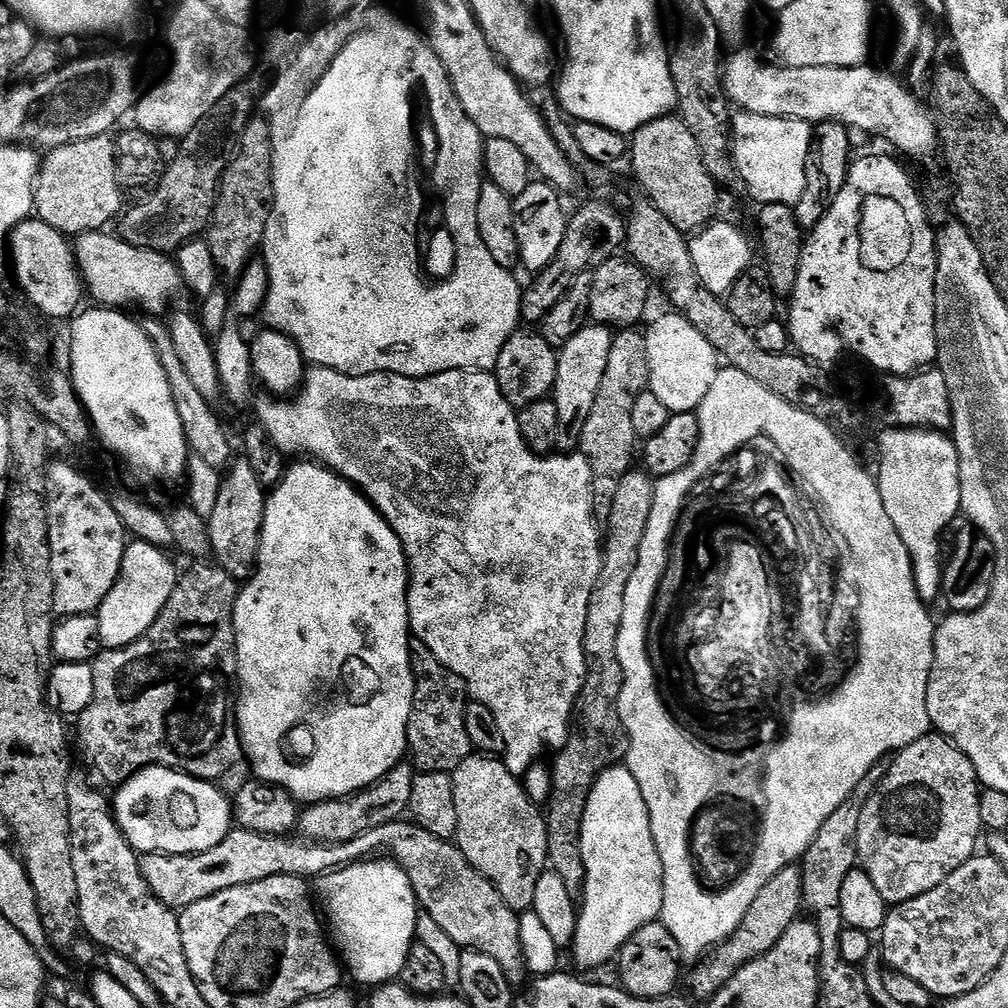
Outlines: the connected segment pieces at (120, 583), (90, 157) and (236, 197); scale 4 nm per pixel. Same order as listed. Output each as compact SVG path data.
M137 540L125 547L119 578L96 613L103 649L112 651L133 644L157 620L180 577L168 555L170 554L165 549Z
M111 135L95 136L53 148L41 159L34 212L46 226L54 226L54 230L75 238L85 232L107 229L107 224L121 215L120 196L115 139Z
M253 118L242 130L240 147L224 177L220 180L220 193L216 196L216 208L206 232L206 241L213 254L217 269L232 278L239 278L249 263L261 251L264 231L272 217L272 139L268 121Z

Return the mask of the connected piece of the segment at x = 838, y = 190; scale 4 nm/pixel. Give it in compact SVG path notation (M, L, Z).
M827 120L811 129L806 158L806 186L802 190L802 198L794 205L797 224L803 230L810 230L826 218L830 206L834 206L834 198L842 194L842 186L846 186L848 169L854 159L852 140L848 125L839 120Z

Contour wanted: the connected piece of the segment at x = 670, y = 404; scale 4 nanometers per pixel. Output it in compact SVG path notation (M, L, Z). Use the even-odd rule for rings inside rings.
M669 312L645 329L647 360L650 362L649 391L673 413L688 413L700 407L720 369L717 352L688 319Z

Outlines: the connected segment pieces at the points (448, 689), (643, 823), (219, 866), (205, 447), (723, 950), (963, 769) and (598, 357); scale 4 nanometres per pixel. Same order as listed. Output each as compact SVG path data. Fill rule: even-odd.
M416 642L412 644L412 673L416 679L414 690L414 702L410 710L410 722L408 723L408 752L413 765L420 772L455 772L466 758L473 755L474 749L470 742L470 734L466 734L466 706L470 703L468 688L464 680L454 670L442 666L434 654L425 644Z
M628 767L607 768L602 775L596 777L594 786L590 790L590 798L586 802L586 814L580 831L580 849L582 850L582 862L586 866L586 882L584 883L582 903L579 905L576 917L576 937L570 952L571 955L576 955L576 960L582 967L600 968L603 964L610 963L611 960L613 963L619 957L620 949L623 948L626 941L638 930L642 930L642 926L653 923L659 917L664 901L664 871L662 862L658 858L658 850L654 846L654 834L650 830L650 814L646 810L646 798L642 798L642 790L638 790L638 782L634 778L634 774L630 774Z
M393 822L383 824L380 828L370 830L358 838L345 844L318 844L303 838L289 838L288 836L267 836L254 834L245 828L233 827L232 831L218 842L218 846L210 846L205 852L191 852L190 854L166 854L165 852L145 852L140 856L140 869L150 886L150 890L162 901L166 907L173 910L183 910L194 906L194 902L202 902L202 898L210 898L222 890L230 890L234 886L246 886L254 882L262 882L262 878L271 876L302 876L305 878L319 878L338 868L348 868L352 864L361 863L375 857L385 848L387 855L400 865L400 869L410 878L410 886L416 895L417 905L450 937L461 950L471 950L490 954L498 966L506 974L506 978L514 986L525 983L526 965L524 950L520 937L520 916L498 894L498 890L486 877L460 853L452 840L434 838L426 830L422 830L415 822Z
M144 314L141 317L138 320L140 329L150 338L150 342L158 354L158 362L162 362L162 366L166 370L170 394L174 398L174 406L178 406L178 418L182 418L182 430L188 439L189 449L192 449L196 456L205 459L210 466L214 466L214 470L223 473L234 460L232 440L228 437L227 426L220 421L219 414L212 409L215 408L213 401L202 398L201 392L194 387L192 379L189 378L186 369L182 367L182 362L174 346L174 338L170 334L167 323L156 314Z
M791 864L778 870L778 874L774 874L774 878L770 878L770 882L762 886L762 890L758 890L754 902L750 902L750 910L746 910L746 918L742 920L732 938L717 944L693 967L697 968L693 970L692 977L688 980L689 986L692 987L691 995L704 996L703 998L715 996L718 990L722 990L722 986L726 986L726 982L730 982L730 978L739 968L774 950L782 934L790 930L794 921L801 919L803 908L804 873L796 864Z
M939 734L926 735L900 749L892 762L884 781L875 785L866 806L860 811L856 843L859 867L870 874L878 894L882 894L889 906L904 904L946 882L946 878L950 878L958 866L977 855L979 848L976 847L979 844L981 847L980 832L984 828L982 814L978 814L981 782L970 758L966 758L966 754L962 754L962 750L951 740Z
M595 322L589 323L570 342L558 350L558 374L550 393L550 399L558 406L558 442L556 448L567 454L580 447L582 429L590 410L594 410L594 401L598 399L598 390L602 387L602 377L606 375L606 365L610 359L610 346L614 332L611 327Z

